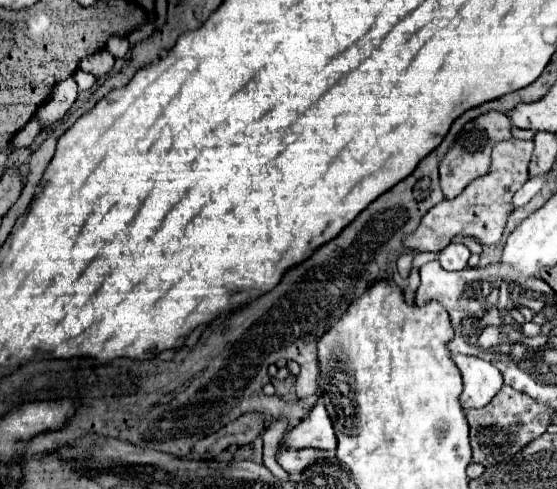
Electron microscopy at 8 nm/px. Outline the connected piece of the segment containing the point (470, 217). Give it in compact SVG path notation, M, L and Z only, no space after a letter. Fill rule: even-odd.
M502 140L492 150L490 172L482 178L470 182L460 196L452 200L442 200L434 206L420 222L416 230L418 252L440 252L450 242L472 236L480 244L496 244L504 232L506 220L512 208L512 196L528 180L528 164L534 150L532 140Z

